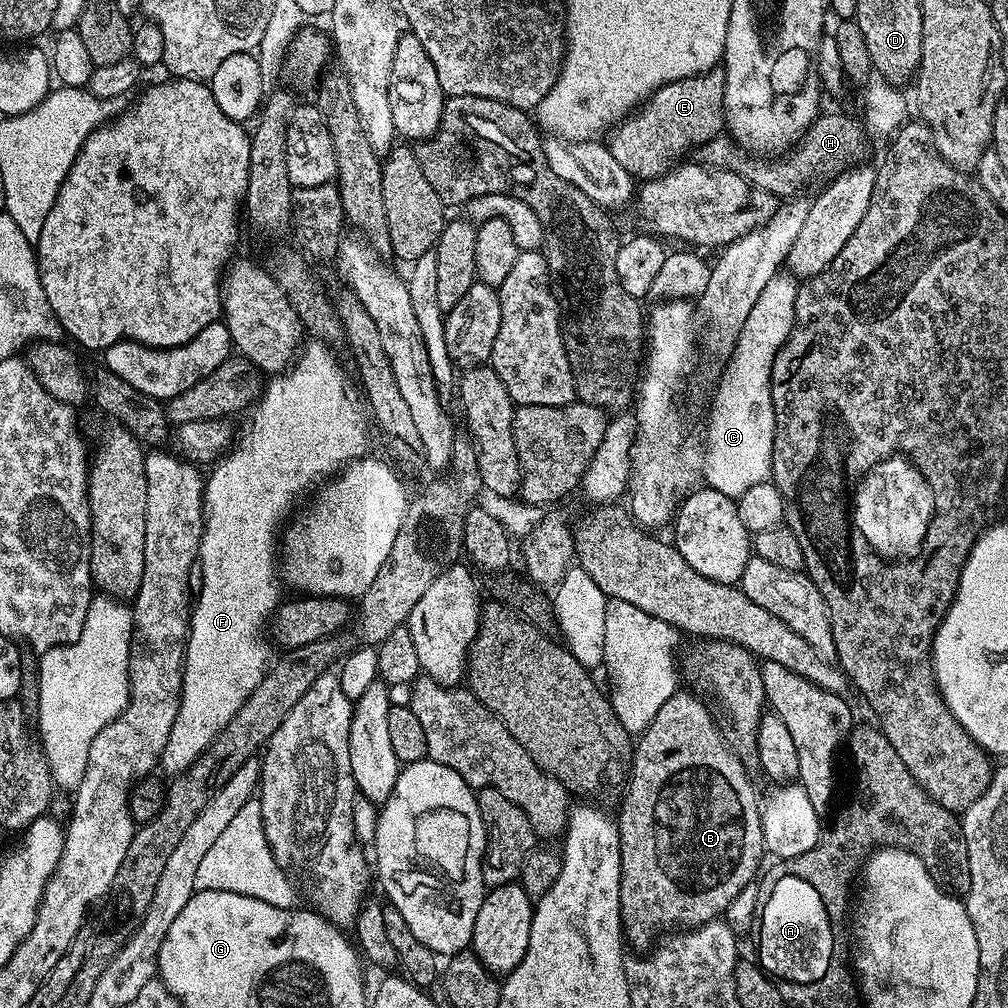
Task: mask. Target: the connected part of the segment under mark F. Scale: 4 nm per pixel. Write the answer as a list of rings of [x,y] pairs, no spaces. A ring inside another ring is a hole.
[[[308,343],[303,345],[291,367],[273,375],[269,379],[272,381],[263,385],[256,403],[250,409],[252,417],[244,433],[241,436],[239,433],[227,455],[206,476],[202,505],[204,532],[200,535],[198,557],[200,593],[197,596],[195,593],[190,608],[178,714],[174,718],[174,726],[170,726],[170,738],[166,738],[159,762],[159,767],[165,768],[172,778],[185,772],[220,737],[222,730],[230,726],[238,710],[242,710],[244,703],[254,694],[254,690],[258,690],[270,671],[268,659],[272,652],[264,637],[264,623],[273,619],[282,603],[278,541],[296,499],[303,492],[310,491],[319,480],[327,481],[352,461],[365,459],[369,455],[370,408],[364,392],[355,379],[352,381],[348,377],[347,370],[340,365],[339,358],[332,353],[334,351],[328,344]]]

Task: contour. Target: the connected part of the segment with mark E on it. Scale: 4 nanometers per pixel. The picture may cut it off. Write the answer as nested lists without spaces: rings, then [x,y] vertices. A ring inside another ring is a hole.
[[[717,66],[697,76],[670,82],[653,92],[639,108],[611,129],[606,145],[615,161],[632,177],[653,180],[681,163],[680,152],[699,149],[724,127],[724,70]]]

